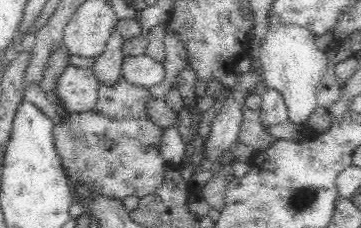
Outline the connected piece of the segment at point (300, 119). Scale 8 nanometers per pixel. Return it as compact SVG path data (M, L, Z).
M275 19L269 24L259 59L266 86L279 92L287 107L288 121L295 125L306 125L307 120L318 107L316 86L323 76L332 72L328 66L327 53L317 47L313 33L299 25L287 25Z

